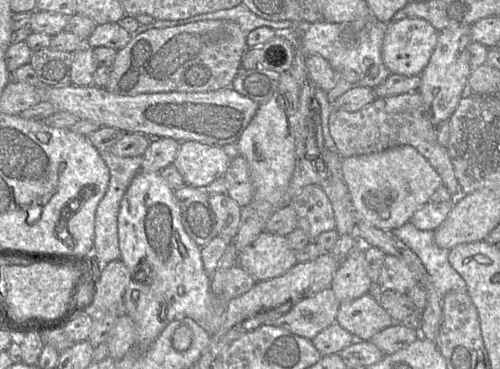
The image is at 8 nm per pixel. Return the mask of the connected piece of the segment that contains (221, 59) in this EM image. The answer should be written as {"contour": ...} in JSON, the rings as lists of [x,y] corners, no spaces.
{"contour":[[[206,20],[149,29],[118,50],[105,89],[123,96],[162,92],[209,92],[230,87],[241,70],[247,34],[229,20]]]}

